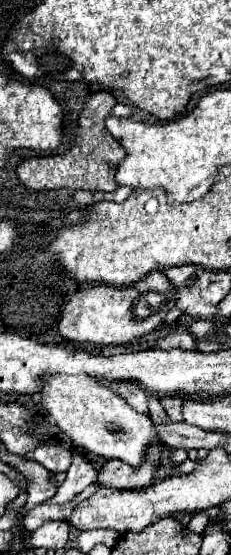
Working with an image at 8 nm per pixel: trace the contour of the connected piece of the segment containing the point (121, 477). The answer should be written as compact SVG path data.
M156 445L152 451L152 459L146 459L140 467L130 467L124 461L112 459L102 467L102 471L98 475L98 483L106 485L106 487L114 487L114 489L146 487L146 485L150 485L154 471L160 467L160 459L162 459L162 451Z

